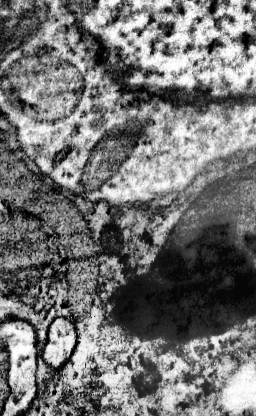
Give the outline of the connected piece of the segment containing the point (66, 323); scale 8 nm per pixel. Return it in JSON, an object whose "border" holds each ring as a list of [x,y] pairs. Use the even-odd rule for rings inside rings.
{"border":[[[56,318],[48,330],[48,342],[44,346],[44,362],[58,370],[72,354],[76,346],[76,326],[70,318]]]}

